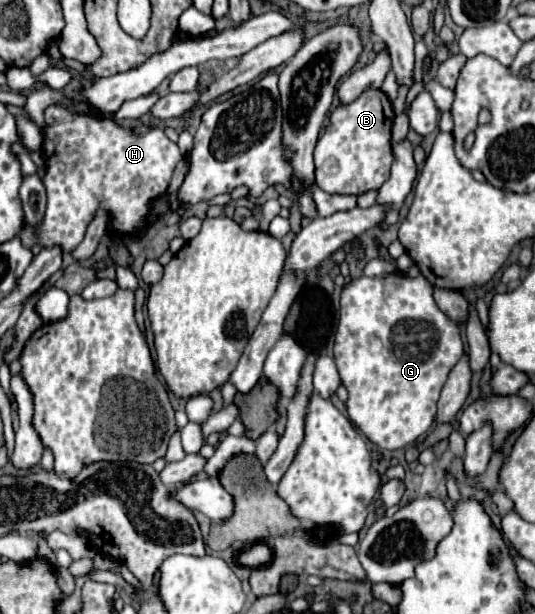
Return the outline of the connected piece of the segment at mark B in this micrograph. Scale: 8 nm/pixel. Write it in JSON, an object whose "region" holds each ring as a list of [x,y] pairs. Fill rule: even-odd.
{"region":[[[365,90],[355,102],[343,106],[339,104],[331,116],[329,126],[325,128],[323,136],[315,148],[315,182],[321,190],[329,194],[363,194],[371,188],[379,188],[389,178],[389,168],[393,162],[391,152],[391,126],[393,126],[393,106],[389,98],[381,90]]]}

